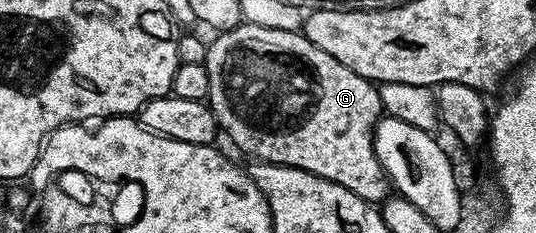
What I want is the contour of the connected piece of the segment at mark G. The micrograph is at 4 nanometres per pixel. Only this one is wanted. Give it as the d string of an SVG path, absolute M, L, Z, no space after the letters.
M243 21L237 27L233 27L231 31L223 31L213 37L215 39L211 38L206 48L205 64L208 69L208 89L210 90L208 102L214 111L214 116L218 118L219 128L244 154L251 155L249 158L254 161L304 169L316 177L324 177L336 185L344 185L344 189L356 193L356 197L360 197L365 203L371 205L381 204L391 194L390 177L380 165L374 152L374 126L384 115L382 102L378 96L378 87L375 84L371 83L369 79L360 77L360 73L352 73L352 69L348 69L348 65L340 65L340 61L336 61L336 57L328 57L328 53L324 53L324 49L316 49L316 45L312 45L312 41L308 41L305 35L298 31L268 29L264 25Z

